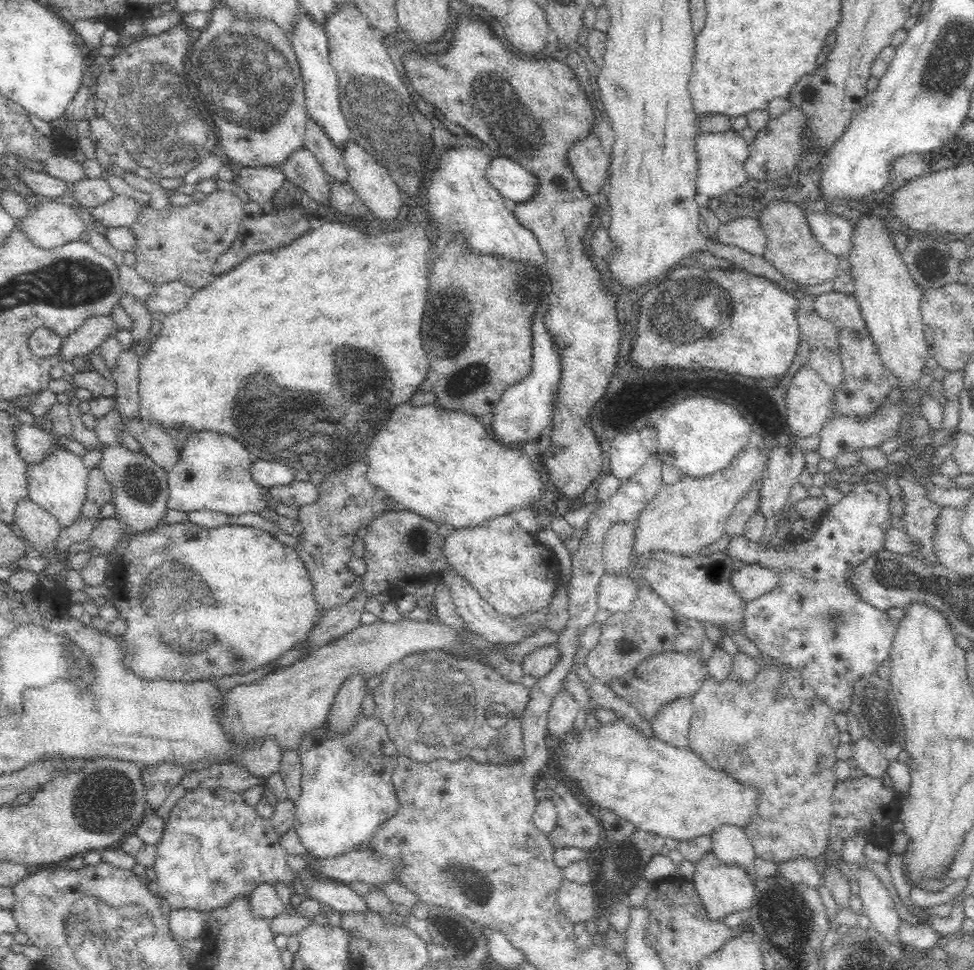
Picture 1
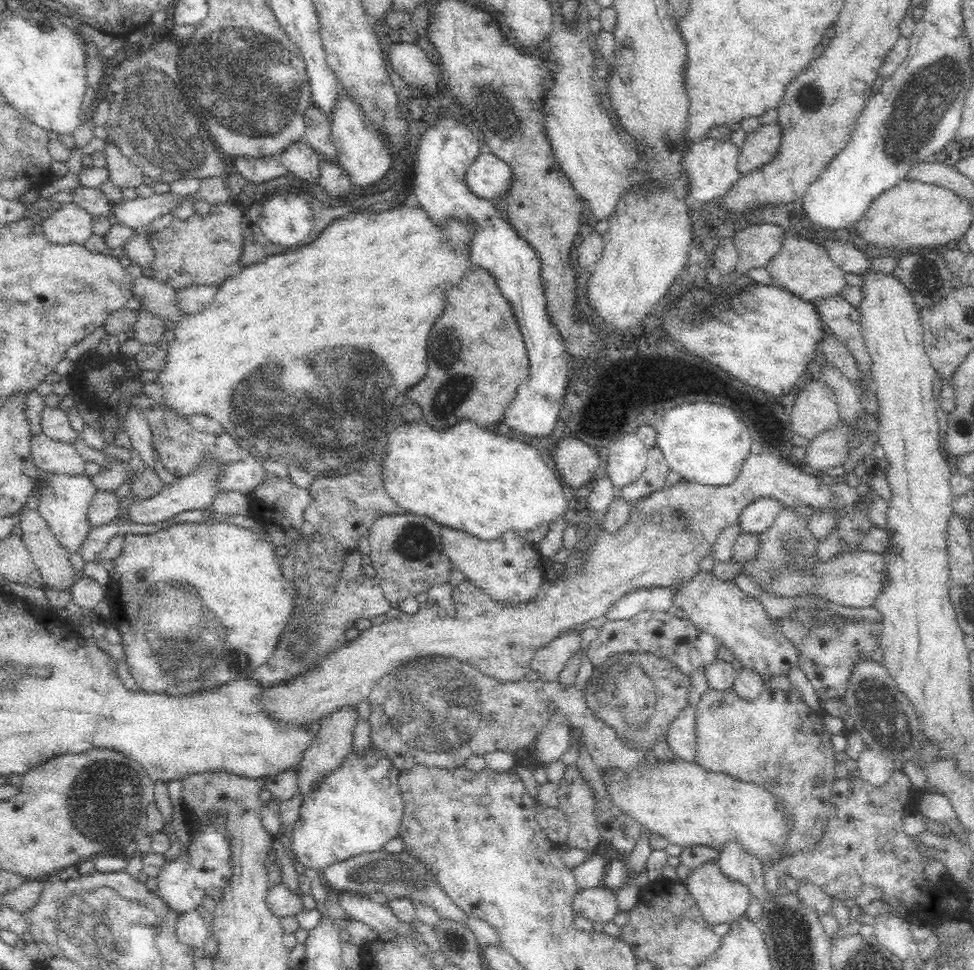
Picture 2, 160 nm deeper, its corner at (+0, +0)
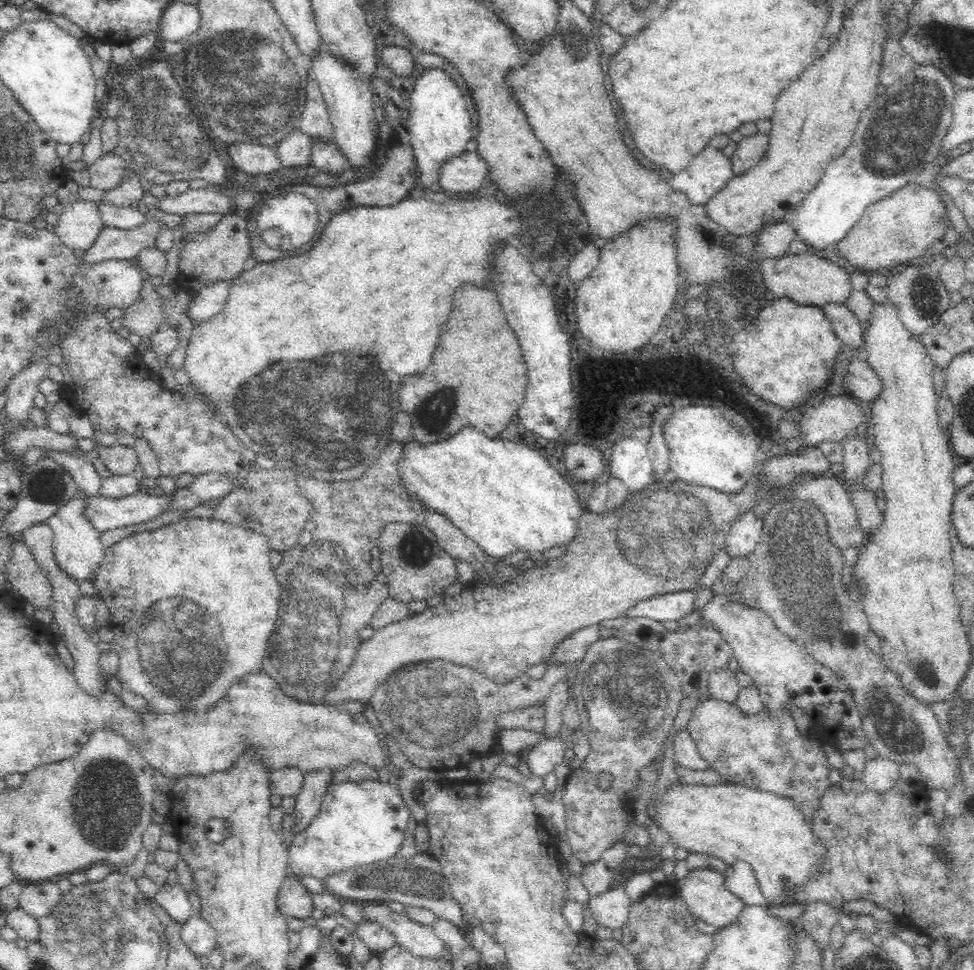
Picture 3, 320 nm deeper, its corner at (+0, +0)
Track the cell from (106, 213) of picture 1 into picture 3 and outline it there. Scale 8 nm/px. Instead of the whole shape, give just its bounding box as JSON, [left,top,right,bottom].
[139,189,233,221]

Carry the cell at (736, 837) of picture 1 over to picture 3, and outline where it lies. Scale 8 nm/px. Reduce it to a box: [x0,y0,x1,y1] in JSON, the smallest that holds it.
[724,858,768,907]

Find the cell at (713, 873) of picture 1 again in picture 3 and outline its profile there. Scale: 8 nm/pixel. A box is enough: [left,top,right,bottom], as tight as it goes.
[676,868,746,929]

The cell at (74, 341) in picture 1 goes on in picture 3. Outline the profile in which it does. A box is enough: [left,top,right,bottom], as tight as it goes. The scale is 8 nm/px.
[120,281,165,338]

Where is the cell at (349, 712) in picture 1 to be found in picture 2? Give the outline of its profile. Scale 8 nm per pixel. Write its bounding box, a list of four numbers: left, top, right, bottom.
[298,704,359,797]

